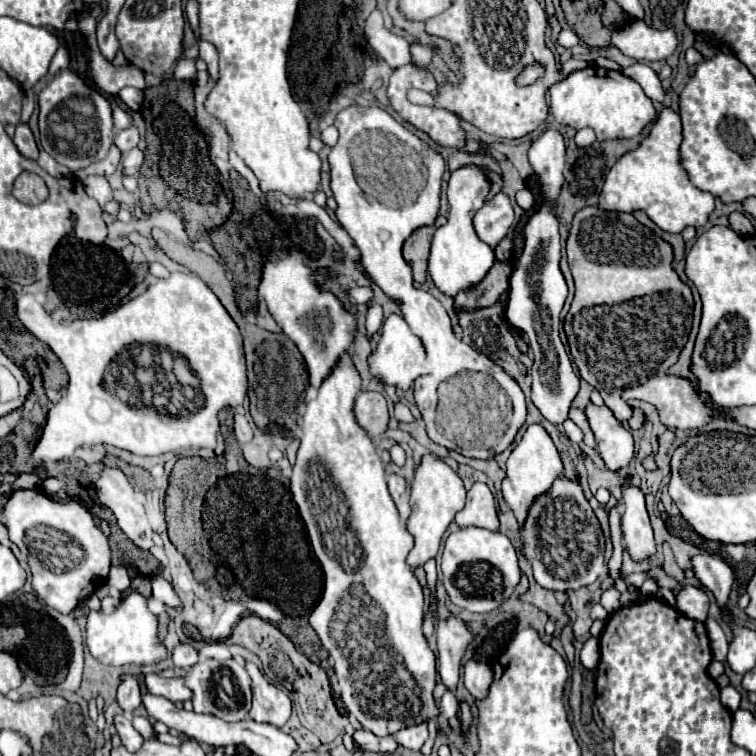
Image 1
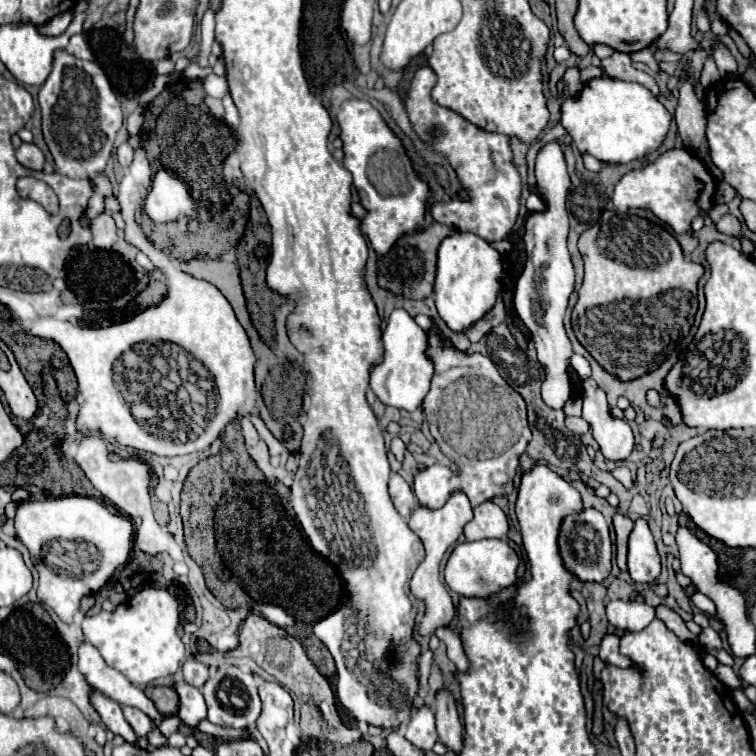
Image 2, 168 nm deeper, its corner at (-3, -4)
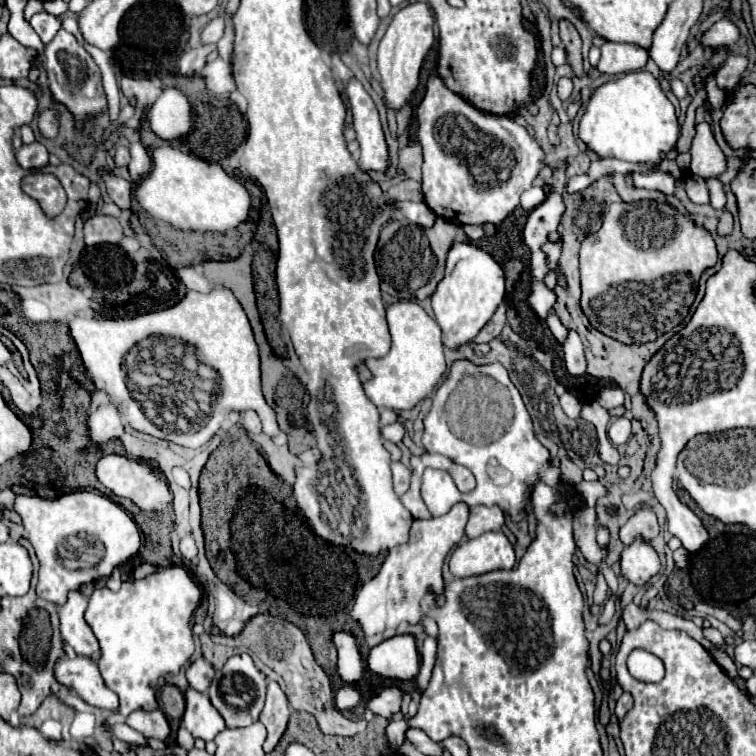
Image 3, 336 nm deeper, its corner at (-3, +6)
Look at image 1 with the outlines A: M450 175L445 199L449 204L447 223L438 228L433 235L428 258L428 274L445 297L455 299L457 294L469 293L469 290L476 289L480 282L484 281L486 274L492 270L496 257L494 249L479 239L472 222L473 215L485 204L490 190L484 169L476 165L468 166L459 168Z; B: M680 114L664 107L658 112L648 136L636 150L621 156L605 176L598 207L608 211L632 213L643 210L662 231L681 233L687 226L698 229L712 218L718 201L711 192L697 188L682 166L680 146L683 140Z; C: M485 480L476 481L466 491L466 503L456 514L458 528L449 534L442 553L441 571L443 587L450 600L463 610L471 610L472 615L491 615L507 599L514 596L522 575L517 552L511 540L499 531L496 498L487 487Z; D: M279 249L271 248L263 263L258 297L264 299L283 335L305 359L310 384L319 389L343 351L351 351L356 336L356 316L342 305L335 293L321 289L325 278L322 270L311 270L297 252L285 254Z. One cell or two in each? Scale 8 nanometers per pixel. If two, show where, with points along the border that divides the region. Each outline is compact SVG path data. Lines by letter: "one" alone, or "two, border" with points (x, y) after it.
A: one
B: one
C: two, border (458, 528), (475, 526), (498, 531)
D: one

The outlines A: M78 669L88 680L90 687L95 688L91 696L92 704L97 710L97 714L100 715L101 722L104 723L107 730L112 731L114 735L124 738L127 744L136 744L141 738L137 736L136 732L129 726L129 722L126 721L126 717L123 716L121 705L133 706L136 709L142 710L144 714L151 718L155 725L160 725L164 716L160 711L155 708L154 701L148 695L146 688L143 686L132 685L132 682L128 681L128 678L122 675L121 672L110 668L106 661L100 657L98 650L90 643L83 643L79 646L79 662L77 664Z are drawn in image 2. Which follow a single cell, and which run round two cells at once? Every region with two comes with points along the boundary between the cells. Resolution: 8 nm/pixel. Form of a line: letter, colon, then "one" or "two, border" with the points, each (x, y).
A: two, border (95, 690), (101, 691), (120, 705)

